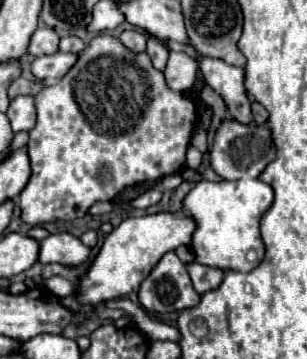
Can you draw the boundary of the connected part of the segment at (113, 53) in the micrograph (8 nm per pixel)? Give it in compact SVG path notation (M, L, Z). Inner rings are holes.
M109 34L95 36L59 82L43 86L43 90L35 96L35 108L37 126L29 132L27 144L33 174L19 194L19 206L23 210L21 218L31 226L83 218L89 206L101 200L113 200L127 186L155 182L161 176L181 172L193 130L197 126L193 100L167 86L163 72L153 68L149 54L131 52ZM103 170L109 170L111 180L101 180Z

